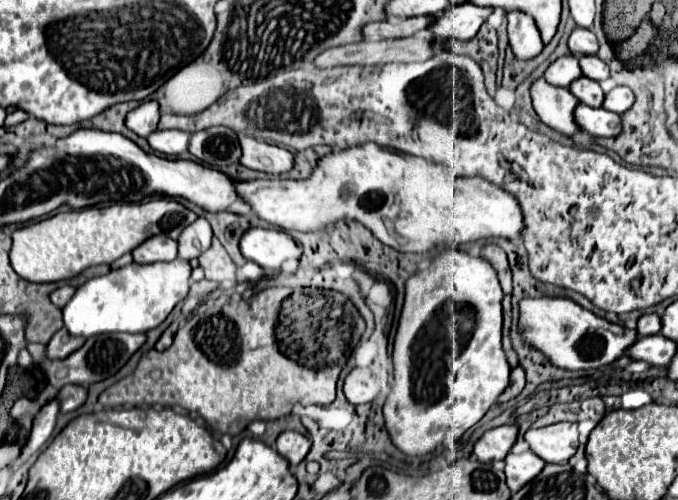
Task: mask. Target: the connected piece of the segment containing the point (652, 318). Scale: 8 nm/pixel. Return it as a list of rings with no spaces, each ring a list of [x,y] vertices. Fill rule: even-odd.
[[[649,313],[639,319],[639,325],[637,325],[639,335],[655,335],[659,331],[661,331],[661,317],[657,313]]]

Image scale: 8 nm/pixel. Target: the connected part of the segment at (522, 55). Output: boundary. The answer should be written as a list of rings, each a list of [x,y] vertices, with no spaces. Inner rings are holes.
[[[513,11],[507,15],[507,29],[509,29],[509,45],[513,49],[515,59],[529,61],[535,59],[543,51],[541,35],[535,27],[535,21],[519,11]]]

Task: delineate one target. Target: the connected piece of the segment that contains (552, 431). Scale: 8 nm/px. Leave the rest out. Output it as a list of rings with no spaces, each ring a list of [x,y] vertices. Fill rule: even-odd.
[[[553,423],[541,429],[529,429],[525,441],[545,463],[569,461],[579,447],[577,423]]]

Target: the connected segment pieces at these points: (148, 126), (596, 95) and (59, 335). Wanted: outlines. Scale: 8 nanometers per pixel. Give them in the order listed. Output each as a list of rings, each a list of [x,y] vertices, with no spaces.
[[[143,101],[137,109],[129,111],[125,125],[137,133],[139,137],[149,137],[159,123],[159,103],[157,101]]]
[[[581,77],[581,79],[573,81],[573,85],[569,87],[569,91],[571,91],[581,103],[585,103],[585,105],[589,105],[589,107],[601,107],[601,105],[603,105],[605,93],[603,93],[603,89],[599,87],[599,83],[593,81],[593,79]]]
[[[59,329],[47,345],[47,359],[65,359],[85,343],[85,337],[73,337],[67,329]]]

